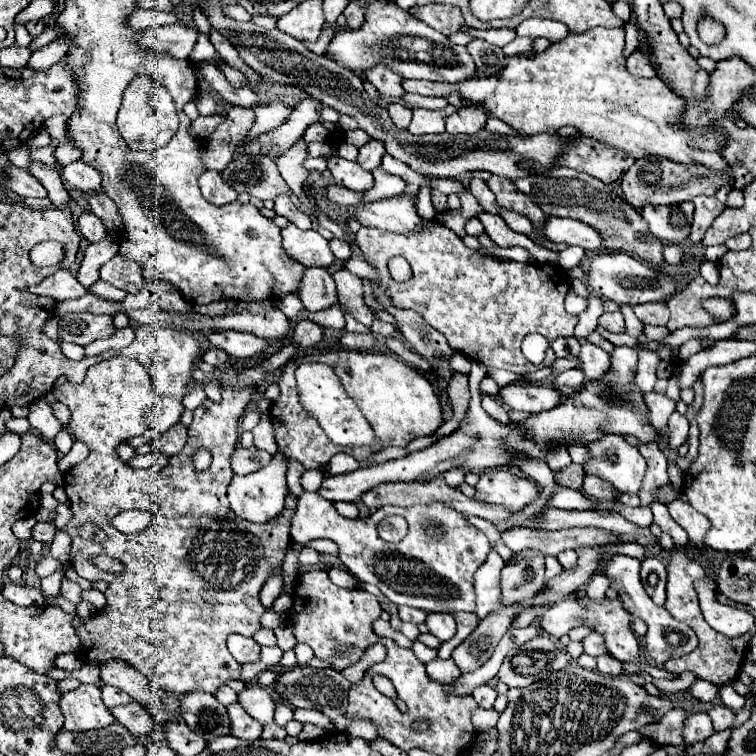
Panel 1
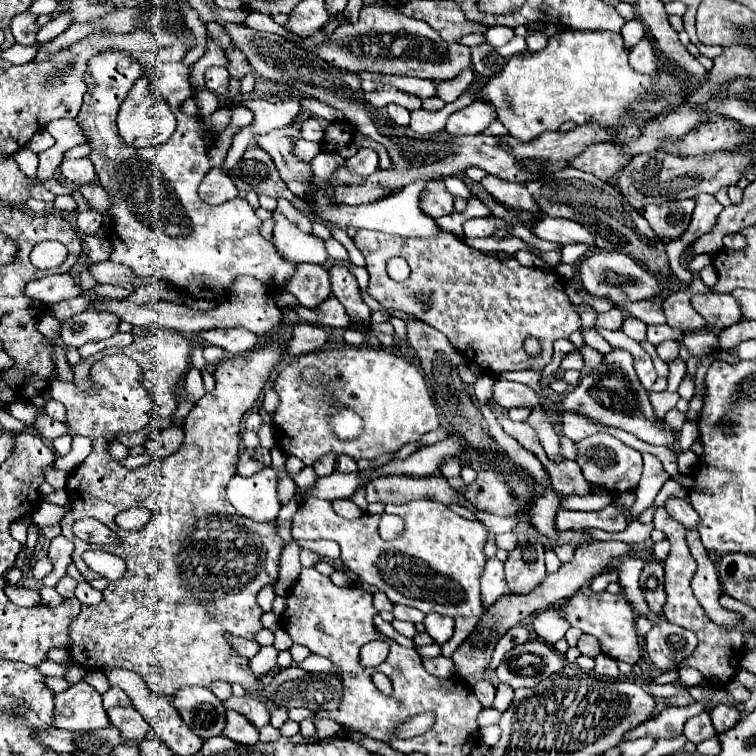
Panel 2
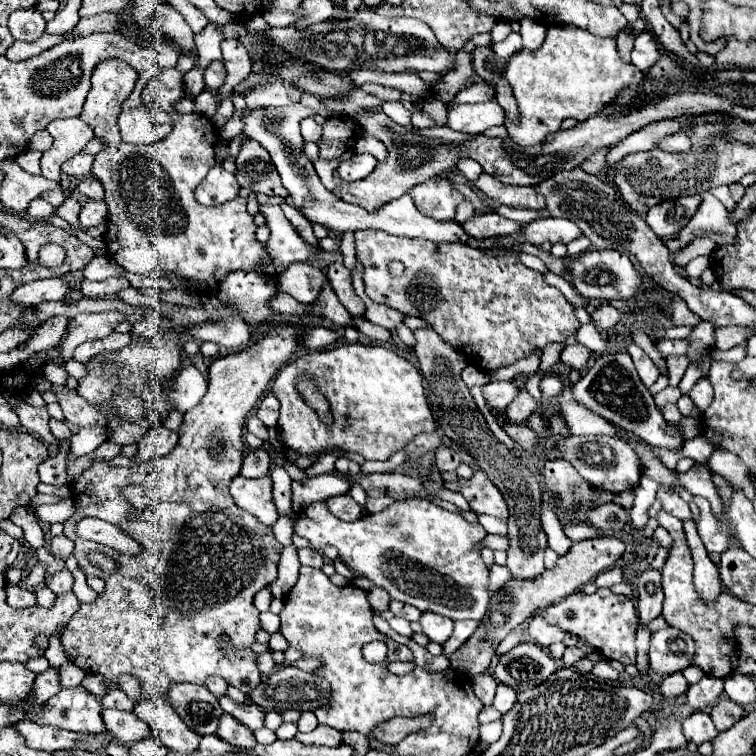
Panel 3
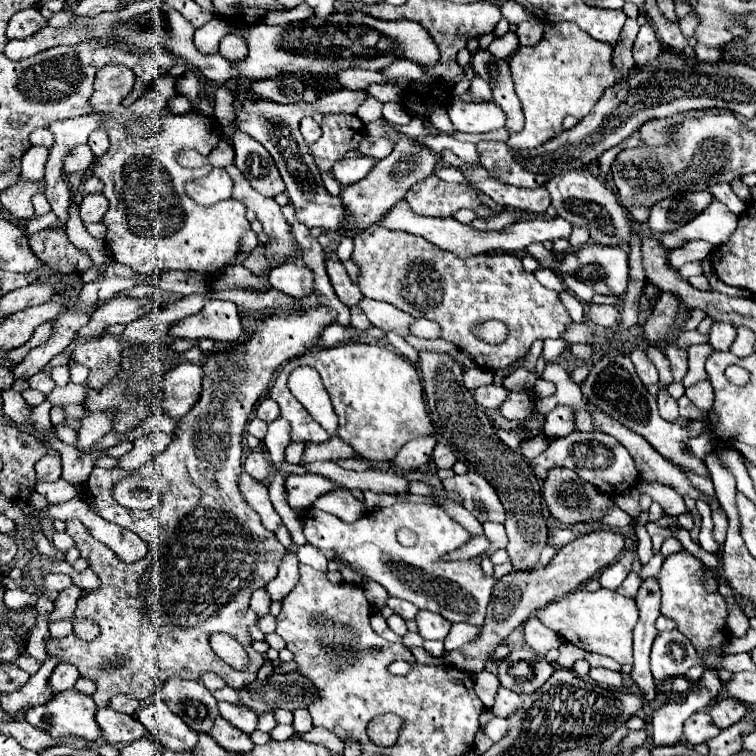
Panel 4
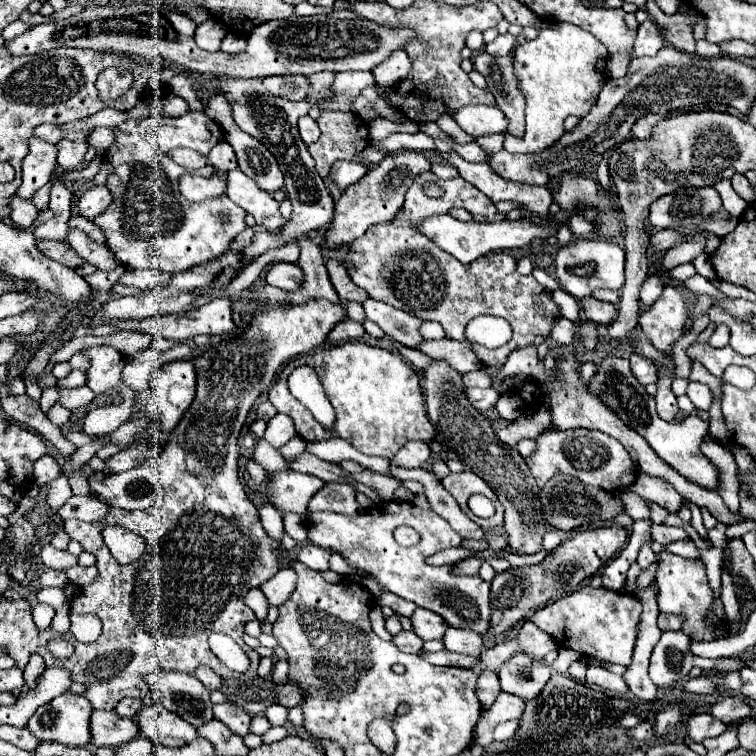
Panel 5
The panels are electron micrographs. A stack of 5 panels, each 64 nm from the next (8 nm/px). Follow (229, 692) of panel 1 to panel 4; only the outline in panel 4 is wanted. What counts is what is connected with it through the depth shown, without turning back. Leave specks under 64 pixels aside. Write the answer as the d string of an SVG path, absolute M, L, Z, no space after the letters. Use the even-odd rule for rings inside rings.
M204 672L204 674L202 674L202 682L204 682L204 686L206 686L210 692L226 686L226 682L224 682L220 676L212 674L212 672Z

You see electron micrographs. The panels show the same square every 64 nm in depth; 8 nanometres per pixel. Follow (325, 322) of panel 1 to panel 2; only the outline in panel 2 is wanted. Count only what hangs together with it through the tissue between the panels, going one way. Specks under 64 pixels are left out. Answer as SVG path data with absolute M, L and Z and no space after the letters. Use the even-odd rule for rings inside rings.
M332 294L318 308L304 308L300 304L294 304L294 306L288 306L288 310L296 312L300 318L308 320L308 324L320 324L320 326L330 326L330 328L348 328L350 326L350 316L346 314L344 306Z

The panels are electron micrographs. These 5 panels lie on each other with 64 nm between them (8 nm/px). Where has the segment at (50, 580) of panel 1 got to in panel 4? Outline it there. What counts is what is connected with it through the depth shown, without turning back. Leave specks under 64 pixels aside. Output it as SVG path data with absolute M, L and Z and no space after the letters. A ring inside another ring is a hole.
M56 532L56 534L52 536L52 544L54 544L60 552L68 552L68 548L74 546L74 540L72 540L66 532Z

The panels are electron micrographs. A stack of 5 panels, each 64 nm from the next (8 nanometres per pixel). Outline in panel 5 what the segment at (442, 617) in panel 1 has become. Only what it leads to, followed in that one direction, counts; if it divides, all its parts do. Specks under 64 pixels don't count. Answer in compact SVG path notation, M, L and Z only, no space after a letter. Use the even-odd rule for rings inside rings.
M416 608L414 614L410 616L412 620L412 630L422 638L422 640L442 640L448 624L432 610Z

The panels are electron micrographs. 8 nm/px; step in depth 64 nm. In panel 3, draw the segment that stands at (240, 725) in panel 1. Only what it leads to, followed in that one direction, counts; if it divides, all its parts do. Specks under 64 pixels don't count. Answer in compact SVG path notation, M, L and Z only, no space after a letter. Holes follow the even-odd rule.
M224 714L220 718L220 724L218 724L218 730L216 730L216 736L232 746L238 746L238 748L254 748L256 746L256 740L254 740L254 734L252 730L248 730L246 726L242 726L238 720L234 720L232 716Z

